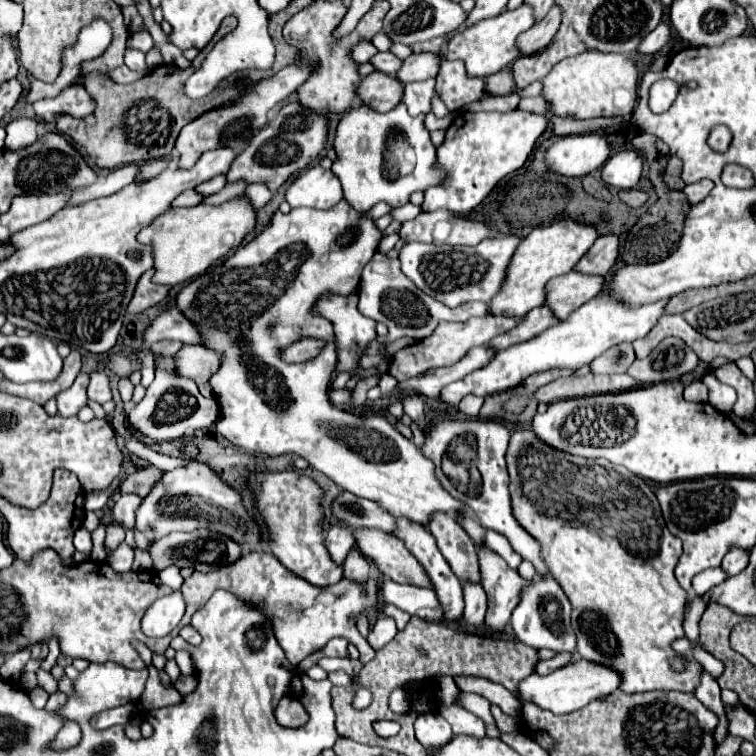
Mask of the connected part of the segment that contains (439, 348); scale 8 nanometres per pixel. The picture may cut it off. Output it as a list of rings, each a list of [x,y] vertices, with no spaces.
[[[473,317],[467,319],[465,323],[439,323],[437,329],[433,331],[431,337],[425,337],[405,349],[399,349],[393,359],[389,361],[389,375],[393,375],[397,381],[405,381],[411,379],[415,375],[425,373],[427,369],[435,369],[435,367],[449,367],[453,363],[457,363],[471,347],[475,345],[487,345],[489,339],[509,331],[511,327],[515,327],[519,323],[519,319],[509,319],[509,317]]]

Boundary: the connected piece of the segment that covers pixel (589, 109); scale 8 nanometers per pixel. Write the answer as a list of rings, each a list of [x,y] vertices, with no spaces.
[[[585,51],[581,55],[557,63],[553,71],[541,81],[543,83],[541,93],[549,103],[551,115],[571,119],[629,115],[637,99],[637,79],[639,73],[629,57],[617,53]]]

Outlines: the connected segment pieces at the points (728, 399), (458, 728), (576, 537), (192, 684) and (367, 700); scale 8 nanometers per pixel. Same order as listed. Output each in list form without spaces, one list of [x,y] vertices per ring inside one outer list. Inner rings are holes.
[[[709,373],[705,375],[707,379],[703,379],[703,383],[709,387],[709,403],[721,411],[725,415],[730,415],[732,407],[737,399],[734,389],[728,385],[722,384],[714,375]]]
[[[439,707],[439,713],[449,721],[455,735],[473,735],[473,737],[485,737],[487,725],[477,715],[461,709],[461,707]]]
[[[517,429],[511,435],[509,449],[507,449],[507,467],[509,467],[509,477],[511,477],[509,491],[511,491],[511,499],[513,499],[513,515],[541,543],[541,555],[543,555],[543,559],[545,559],[545,563],[549,567],[549,573],[555,577],[555,581],[561,585],[561,589],[565,591],[565,595],[569,597],[569,601],[573,605],[571,625],[573,625],[575,635],[577,635],[577,653],[579,653],[579,657],[587,659],[587,661],[593,661],[593,663],[613,667],[615,671],[619,671],[619,675],[621,675],[621,687],[619,689],[621,691],[629,691],[629,693],[657,691],[657,689],[663,689],[663,691],[695,691],[697,685],[699,685],[701,673],[703,673],[703,665],[699,661],[695,661],[693,657],[679,655],[671,647],[671,643],[675,639],[685,637],[683,619],[685,619],[685,611],[687,611],[687,605],[689,605],[689,593],[681,589],[681,585],[677,583],[677,579],[673,575],[673,569],[675,569],[677,559],[681,555],[681,539],[677,539],[675,535],[669,533],[669,529],[667,529],[667,525],[663,521],[661,509],[659,509],[659,501],[657,501],[655,493],[651,491],[651,487],[641,477],[633,475],[631,471],[627,471],[621,465],[613,465],[613,463],[609,463],[605,459],[595,459],[593,461],[593,459],[583,459],[583,457],[563,453],[563,451],[555,451],[553,447],[539,441],[531,429]],[[675,657],[683,657],[683,661],[685,661],[683,671],[675,671],[671,667],[671,661]]]
[[[179,677],[175,683],[173,683],[173,687],[181,693],[181,695],[189,695],[195,687],[197,687],[197,677]]]
[[[357,689],[355,697],[353,697],[353,707],[355,709],[365,709],[371,705],[371,691],[367,689]]]

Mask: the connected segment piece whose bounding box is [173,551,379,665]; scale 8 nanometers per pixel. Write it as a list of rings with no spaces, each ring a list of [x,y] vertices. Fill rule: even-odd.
[[[253,551],[253,553],[243,555],[237,563],[227,565],[223,569],[217,569],[211,573],[193,571],[193,575],[183,581],[181,593],[185,597],[187,611],[185,611],[185,617],[179,623],[179,627],[173,631],[173,635],[177,635],[183,625],[191,623],[193,613],[207,603],[207,599],[213,595],[215,589],[231,591],[243,603],[247,603],[255,609],[261,609],[261,613],[273,623],[273,633],[277,635],[277,641],[279,641],[281,649],[285,651],[285,657],[293,665],[299,665],[301,659],[305,659],[313,651],[321,649],[333,637],[349,639],[359,649],[360,661],[363,659],[367,663],[376,655],[374,649],[371,649],[369,643],[365,641],[365,637],[361,637],[359,631],[355,629],[355,623],[351,621],[351,617],[355,617],[359,613],[367,613],[367,609],[377,605],[377,599],[379,599],[379,579],[377,577],[369,579],[367,597],[363,595],[363,587],[359,587],[357,583],[353,583],[349,579],[341,579],[337,585],[331,585],[331,587],[315,587],[315,585],[307,583],[305,579],[299,579],[297,575],[287,571],[271,553]]]

